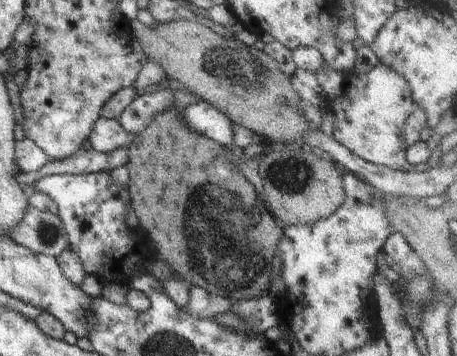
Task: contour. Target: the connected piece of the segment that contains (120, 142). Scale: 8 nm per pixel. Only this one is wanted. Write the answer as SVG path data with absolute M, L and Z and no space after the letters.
M100 117L87 140L94 151L108 153L129 145L130 136L116 119Z

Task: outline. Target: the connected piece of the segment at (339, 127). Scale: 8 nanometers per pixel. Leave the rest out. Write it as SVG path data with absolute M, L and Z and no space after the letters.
M323 60L315 76L334 113L334 132L331 136L339 144L365 162L395 171L411 170L405 158L408 145L404 143L401 131L414 102L408 82L400 74L382 64L366 74L342 73L330 68Z

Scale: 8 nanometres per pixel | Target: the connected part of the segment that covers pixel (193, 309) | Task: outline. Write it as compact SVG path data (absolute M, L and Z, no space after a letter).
M192 287L189 290L189 302L179 310L198 319L212 319L231 308L231 301L215 295L208 295L206 290Z

